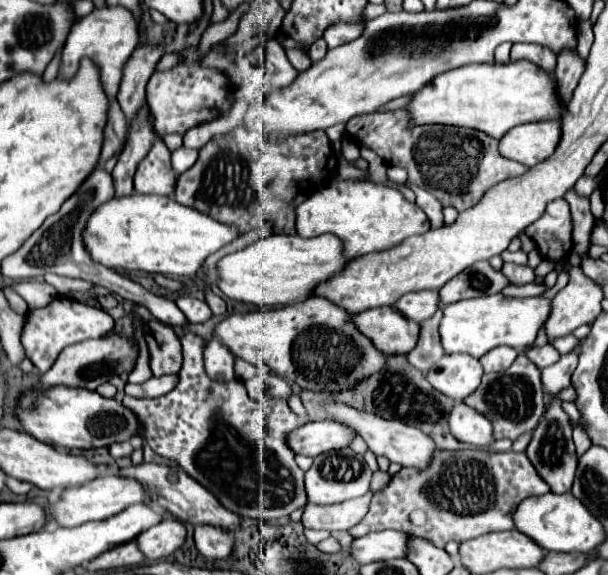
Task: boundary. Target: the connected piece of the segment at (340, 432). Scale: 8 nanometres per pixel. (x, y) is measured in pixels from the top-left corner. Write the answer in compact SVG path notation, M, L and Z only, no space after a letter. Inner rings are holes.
M314 421L290 431L286 435L286 445L296 455L316 457L326 451L348 447L352 437L354 433L338 421Z

